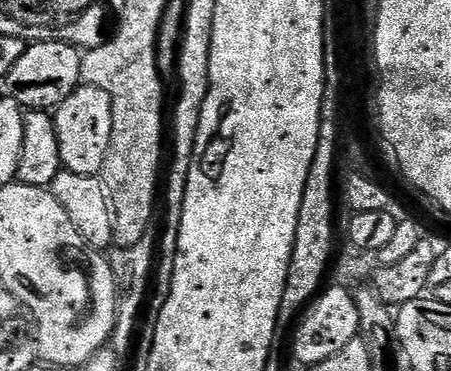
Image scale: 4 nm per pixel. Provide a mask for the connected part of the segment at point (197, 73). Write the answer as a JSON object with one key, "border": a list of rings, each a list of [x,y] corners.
{"border":[[[198,20],[194,28],[184,28],[181,33],[180,47],[177,49],[176,58],[178,59],[178,80],[182,83],[182,93],[178,96],[178,105],[174,108],[174,169],[170,172],[170,189],[165,189],[164,200],[166,196],[166,229],[162,232],[162,246],[160,242],[160,251],[156,256],[156,263],[153,265],[152,279],[149,282],[148,308],[151,313],[157,314],[164,306],[164,302],[170,293],[172,286],[172,270],[176,266],[176,250],[178,249],[178,227],[182,217],[182,207],[184,206],[184,194],[186,193],[186,179],[190,173],[190,162],[194,159],[194,139],[198,133],[198,119],[200,110],[204,106],[204,98],[210,89],[210,79],[208,78],[208,62],[210,55],[207,52],[185,52],[183,48],[206,48],[206,32],[212,32],[212,22],[214,20]]]}

